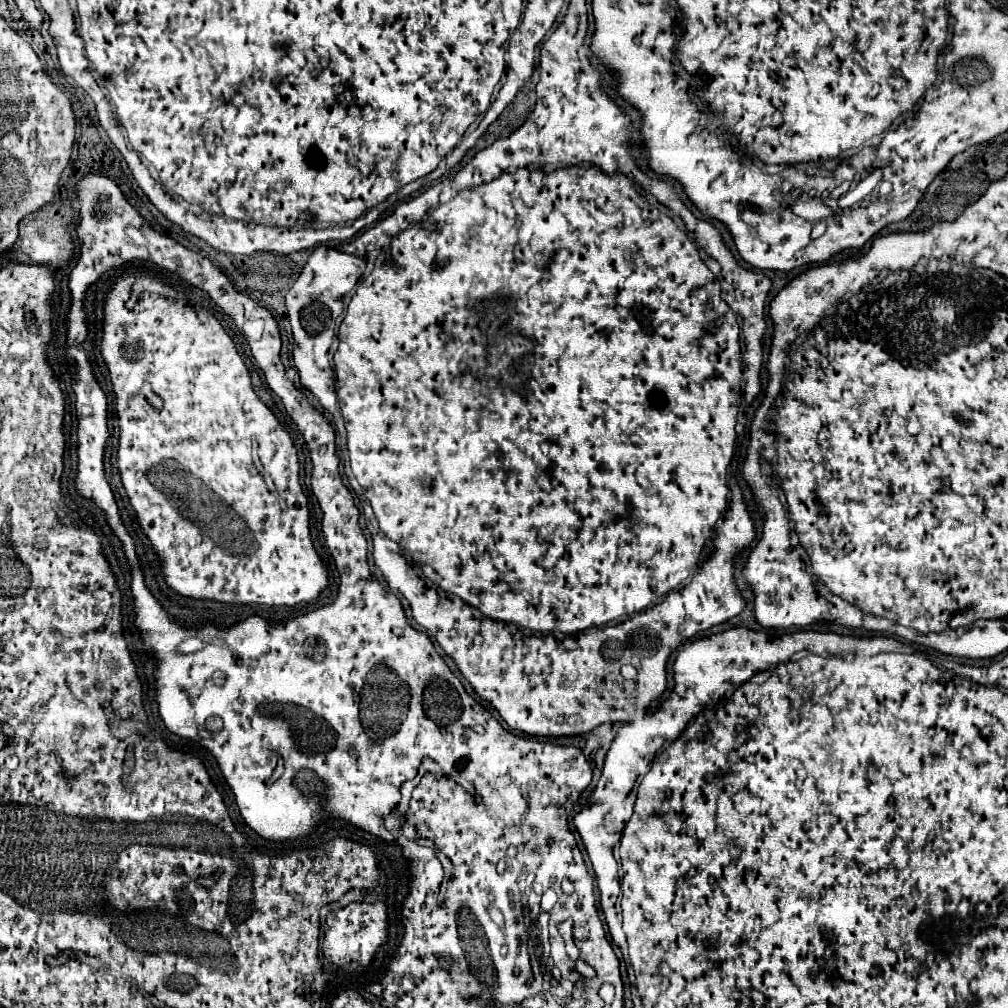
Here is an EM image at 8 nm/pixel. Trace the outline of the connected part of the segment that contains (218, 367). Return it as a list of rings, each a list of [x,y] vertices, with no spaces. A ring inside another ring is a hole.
[[[125,273],[119,275],[113,283],[113,287],[105,293],[105,305],[103,305],[103,337],[101,337],[101,355],[109,369],[109,377],[113,383],[113,391],[117,395],[117,415],[119,415],[119,449],[117,449],[117,467],[121,473],[121,483],[127,491],[129,503],[137,513],[139,527],[143,529],[145,537],[149,539],[157,559],[159,569],[163,573],[163,579],[171,591],[175,591],[181,597],[197,599],[197,601],[219,601],[227,605],[271,605],[271,607],[291,607],[299,603],[309,603],[319,597],[319,593],[327,587],[329,575],[327,567],[323,565],[321,557],[317,555],[311,533],[309,533],[309,507],[307,497],[299,485],[299,459],[297,459],[297,447],[291,439],[291,435],[285,431],[285,427],[279,423],[275,413],[257,397],[257,393],[251,387],[249,371],[241,359],[241,355],[235,349],[233,339],[225,333],[221,323],[215,317],[209,317],[209,321],[201,321],[197,311],[187,305],[187,301],[169,299],[157,293],[141,293],[139,301],[133,311],[125,307],[125,301],[129,297],[129,281],[133,275]],[[149,383],[153,393],[157,393],[163,399],[163,409],[153,409],[147,399],[141,393],[141,385]],[[255,438],[258,445],[258,458],[261,463],[255,463],[253,455],[252,439]],[[269,473],[275,493],[269,491],[265,485],[263,474]]]

